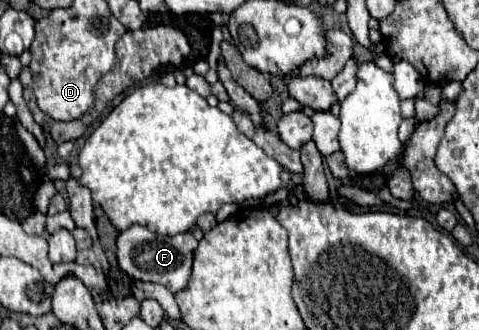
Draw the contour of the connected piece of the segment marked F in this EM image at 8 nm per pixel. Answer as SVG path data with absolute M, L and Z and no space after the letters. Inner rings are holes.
M132 225L130 229L122 231L116 241L116 257L120 263L120 269L126 271L130 277L140 281L154 281L168 287L172 293L186 287L190 271L192 271L192 251L196 249L198 241L192 237L192 233L178 233L174 237L152 233L150 229L142 225Z

